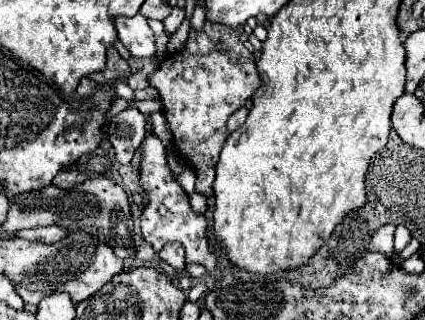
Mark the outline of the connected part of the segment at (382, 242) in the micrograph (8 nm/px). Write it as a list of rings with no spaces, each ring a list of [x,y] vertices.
[[[383,225],[381,229],[377,229],[371,237],[371,243],[369,243],[369,249],[371,251],[381,251],[385,253],[387,257],[393,255],[393,233],[395,233],[395,225]]]

